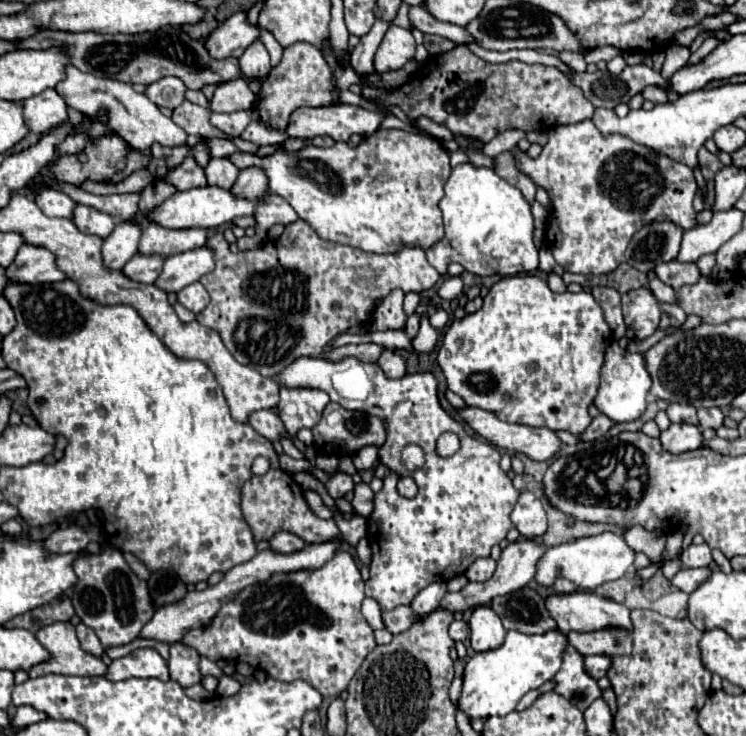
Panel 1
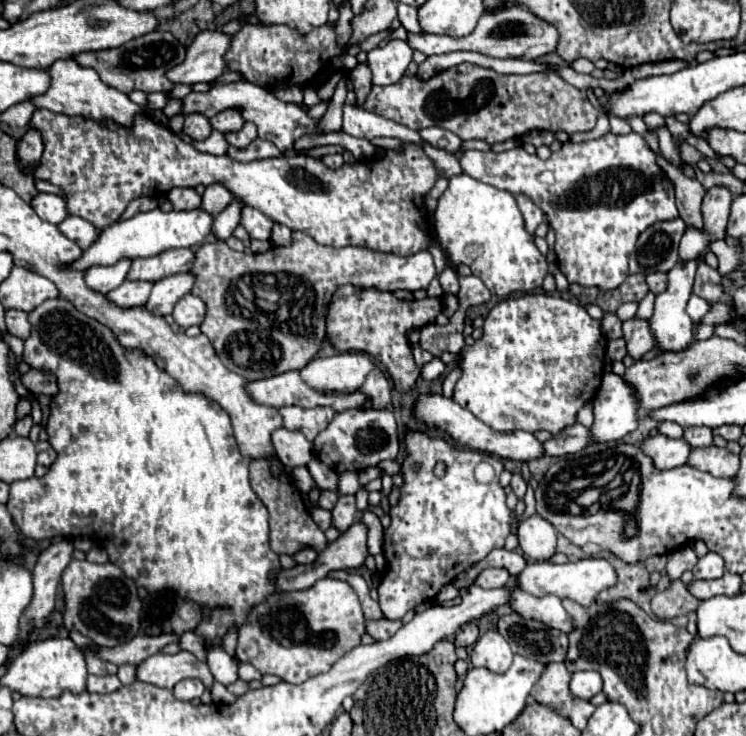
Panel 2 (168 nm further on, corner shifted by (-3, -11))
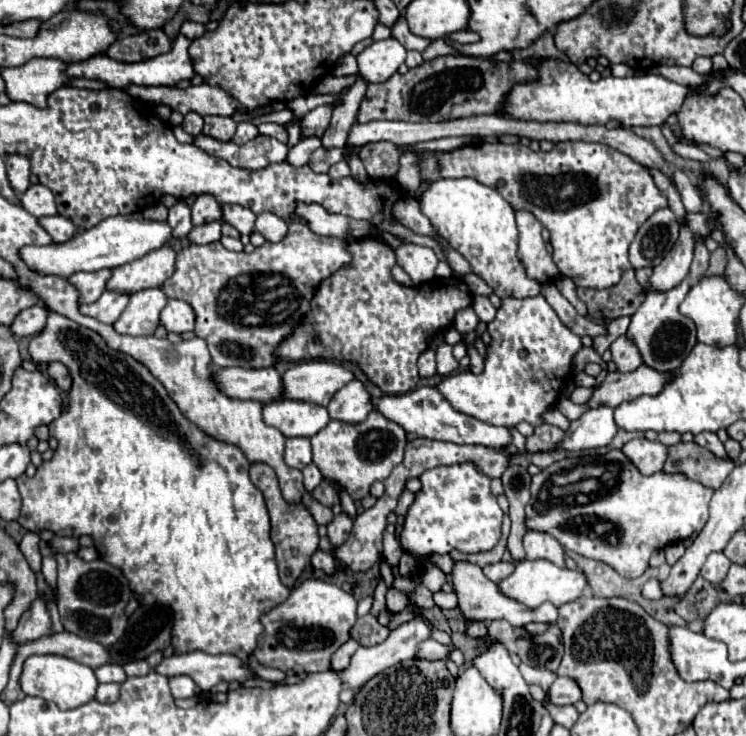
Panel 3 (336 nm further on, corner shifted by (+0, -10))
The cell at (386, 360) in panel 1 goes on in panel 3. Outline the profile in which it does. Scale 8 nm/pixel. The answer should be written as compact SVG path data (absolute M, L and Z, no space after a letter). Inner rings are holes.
M360 380L348 382L344 388L340 388L332 396L332 400L328 404L330 418L342 420L342 422L348 422L348 424L362 422L370 412L372 412L370 394L366 392L366 388Z

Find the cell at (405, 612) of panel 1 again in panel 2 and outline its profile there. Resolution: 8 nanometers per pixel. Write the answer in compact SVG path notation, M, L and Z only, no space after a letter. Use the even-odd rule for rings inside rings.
M379 619L379 621L367 621L367 633L377 639L377 641L383 641L383 639L389 639L395 635L395 631L401 627L403 623L401 621L391 621L391 619Z

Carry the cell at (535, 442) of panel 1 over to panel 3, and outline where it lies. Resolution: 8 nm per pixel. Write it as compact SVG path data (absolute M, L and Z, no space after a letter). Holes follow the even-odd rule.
M424 386L400 396L380 396L380 398L372 396L372 406L380 414L384 414L390 422L400 424L408 434L416 434L418 438L442 440L454 444L482 444L490 448L502 448L512 444L512 436L504 426L492 426L472 416L456 412L436 388Z

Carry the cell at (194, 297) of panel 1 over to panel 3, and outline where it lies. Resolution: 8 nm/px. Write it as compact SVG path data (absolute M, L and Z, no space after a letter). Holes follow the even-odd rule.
M170 300L160 312L160 324L168 332L178 332L178 334L190 332L194 330L194 312L186 302Z

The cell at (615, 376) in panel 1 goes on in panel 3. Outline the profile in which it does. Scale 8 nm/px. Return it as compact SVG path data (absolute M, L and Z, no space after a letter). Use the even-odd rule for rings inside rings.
M608 406L586 410L580 418L572 420L558 450L580 452L580 450L608 446L618 430L612 414L614 410Z

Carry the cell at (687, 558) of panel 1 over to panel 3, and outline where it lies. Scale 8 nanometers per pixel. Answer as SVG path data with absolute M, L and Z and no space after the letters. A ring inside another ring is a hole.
M712 552L710 556L708 556L708 560L706 560L706 564L702 566L702 576L708 580L708 582L712 582L712 584L720 584L724 578L726 578L726 574L728 574L728 568L730 568L730 560L726 558L726 554L722 554L722 552Z

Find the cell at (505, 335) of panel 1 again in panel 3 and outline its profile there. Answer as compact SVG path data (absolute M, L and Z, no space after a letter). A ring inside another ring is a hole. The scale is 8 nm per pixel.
M544 296L504 298L496 318L488 324L488 332L492 344L484 372L450 374L436 390L454 410L494 426L516 426L522 420L532 426L542 424L540 414L554 404L564 382L570 380L572 356L582 348L580 336L560 322Z

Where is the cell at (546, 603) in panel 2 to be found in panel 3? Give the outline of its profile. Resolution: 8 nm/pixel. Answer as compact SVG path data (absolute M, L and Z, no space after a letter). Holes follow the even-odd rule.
M454 562L454 568L450 572L452 576L452 586L458 594L458 600L460 600L460 614L472 622L472 620L506 620L510 622L512 626L524 626L524 624L530 624L530 622L556 622L558 618L558 608L552 606L550 602L530 610L526 608L524 604L504 596L498 586L488 580L482 572L480 566L476 564L470 564L470 562Z

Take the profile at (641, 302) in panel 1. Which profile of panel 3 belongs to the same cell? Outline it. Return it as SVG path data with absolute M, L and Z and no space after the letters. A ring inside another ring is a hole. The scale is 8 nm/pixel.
M620 336L612 342L610 352L612 352L612 362L616 364L618 372L634 372L642 364L640 352L624 336Z

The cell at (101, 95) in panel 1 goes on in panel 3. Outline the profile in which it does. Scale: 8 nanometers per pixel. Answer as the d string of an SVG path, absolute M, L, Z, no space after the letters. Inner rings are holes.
M32 58L24 66L2 68L6 84L6 96L12 102L28 102L36 108L44 108L48 94L64 86L70 78L64 74L66 62L56 58Z

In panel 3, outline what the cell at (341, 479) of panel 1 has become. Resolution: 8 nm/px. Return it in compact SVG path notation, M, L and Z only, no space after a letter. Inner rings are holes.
M342 512L340 516L336 516L336 518L328 524L328 538L330 538L332 550L346 542L346 538L350 536L350 530L352 530L352 520L350 520L348 514L344 514L344 512Z

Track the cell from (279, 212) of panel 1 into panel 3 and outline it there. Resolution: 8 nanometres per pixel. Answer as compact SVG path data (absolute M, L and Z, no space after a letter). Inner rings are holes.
M222 204L222 218L224 218L224 222L232 224L240 234L252 234L254 232L252 222L256 220L256 216L250 208L244 208L238 204Z

